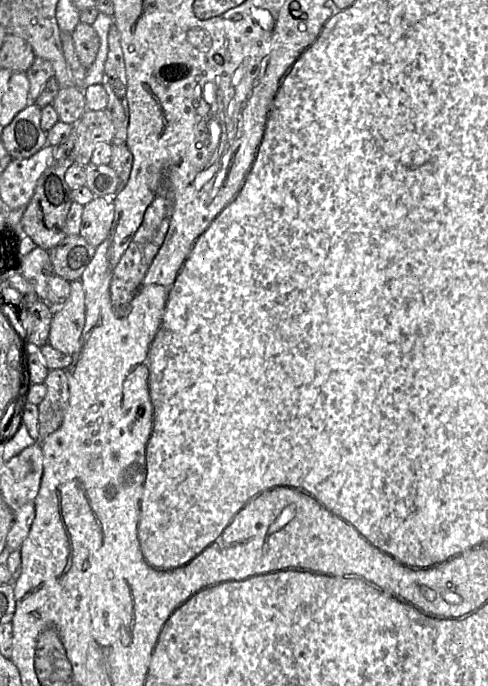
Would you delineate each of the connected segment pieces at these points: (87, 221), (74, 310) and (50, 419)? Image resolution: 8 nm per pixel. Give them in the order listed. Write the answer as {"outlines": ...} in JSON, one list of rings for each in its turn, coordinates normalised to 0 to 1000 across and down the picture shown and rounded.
{"outlines":[[[[195,287],[170,305],[164,344],[201,360],[223,343],[234,321],[230,289]]],[[[164,408],[143,413],[143,431],[129,446],[109,448],[98,501],[111,509],[150,517],[162,507],[174,475],[174,429]]],[[[135,538],[100,539],[90,560],[96,571],[78,590],[84,652],[86,641],[123,622],[139,595],[141,561]]]]}

